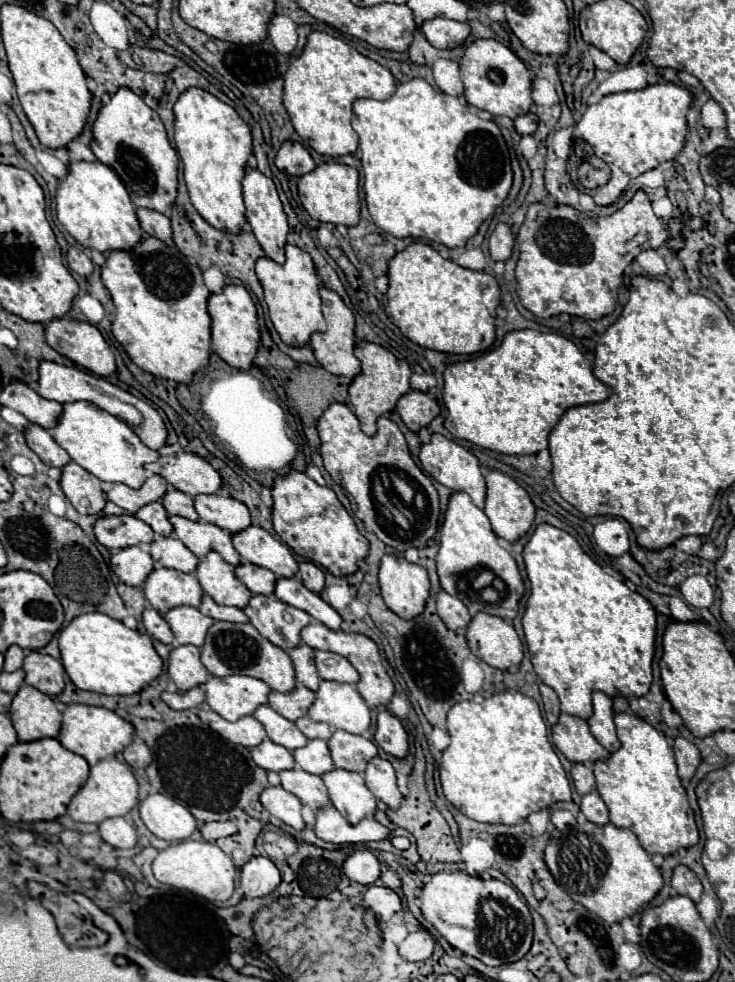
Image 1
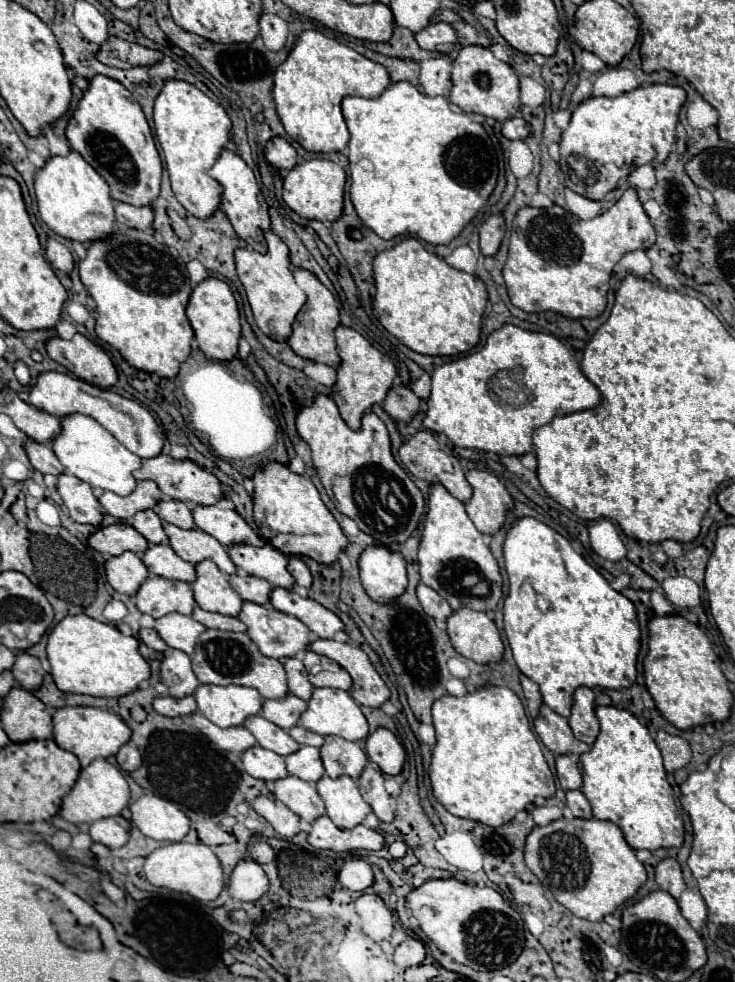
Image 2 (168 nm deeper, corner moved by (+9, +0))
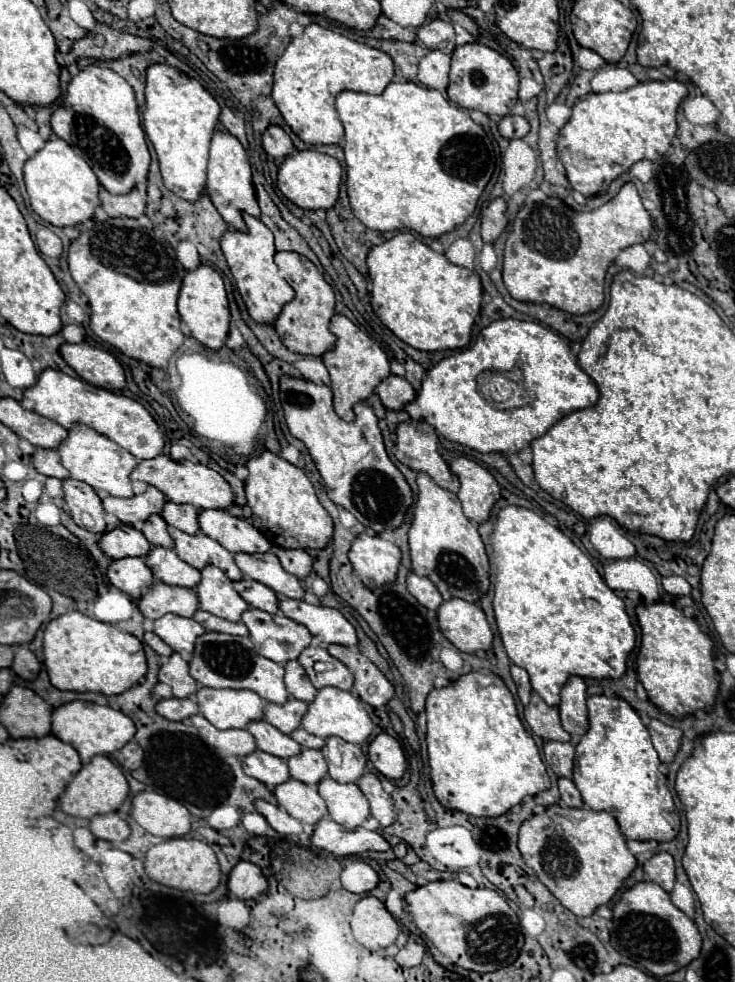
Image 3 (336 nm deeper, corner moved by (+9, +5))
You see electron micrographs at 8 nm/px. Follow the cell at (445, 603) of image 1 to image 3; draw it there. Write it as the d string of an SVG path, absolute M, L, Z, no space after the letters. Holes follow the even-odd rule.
M409 572L409 576L407 576L407 590L417 598L417 602L421 602L429 610L437 610L439 604L443 602L443 598L441 598L439 590L433 586L433 582L429 582L429 578L425 578L425 576L417 576L415 572Z

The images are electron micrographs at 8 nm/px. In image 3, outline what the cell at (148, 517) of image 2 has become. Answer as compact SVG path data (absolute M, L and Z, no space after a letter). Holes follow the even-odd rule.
M151 516L143 522L141 532L145 538L151 542L151 546L163 546L163 548L173 548L173 540L167 532L167 522L161 516Z

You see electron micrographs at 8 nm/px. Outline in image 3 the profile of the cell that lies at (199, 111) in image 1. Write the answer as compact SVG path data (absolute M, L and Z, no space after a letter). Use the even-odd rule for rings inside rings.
M149 64L145 78L145 112L143 130L153 144L167 190L195 202L207 180L209 142L219 122L219 104L193 78L167 64Z

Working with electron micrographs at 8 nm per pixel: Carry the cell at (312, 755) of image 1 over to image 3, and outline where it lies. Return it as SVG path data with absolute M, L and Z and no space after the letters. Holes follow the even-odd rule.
M305 748L301 754L287 760L291 778L305 782L305 784L319 784L327 774L327 762L321 750Z

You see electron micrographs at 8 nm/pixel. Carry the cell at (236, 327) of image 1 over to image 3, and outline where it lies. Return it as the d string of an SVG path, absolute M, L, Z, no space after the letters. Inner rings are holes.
M201 264L199 268L185 274L179 290L177 310L181 320L187 324L189 334L197 338L203 346L211 350L219 350L225 344L229 334L229 302L227 302L223 278L211 266Z

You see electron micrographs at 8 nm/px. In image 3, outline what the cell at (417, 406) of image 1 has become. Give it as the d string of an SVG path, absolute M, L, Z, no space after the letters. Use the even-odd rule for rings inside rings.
M393 374L377 386L377 394L383 406L389 410L401 410L405 404L415 400L415 390L411 388L411 384L405 378Z

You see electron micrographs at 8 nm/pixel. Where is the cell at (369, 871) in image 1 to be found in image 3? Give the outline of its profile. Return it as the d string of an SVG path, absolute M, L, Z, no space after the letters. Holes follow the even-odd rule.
M353 858L345 862L345 870L341 872L341 884L353 894L365 894L379 884L379 876L369 864L359 858Z

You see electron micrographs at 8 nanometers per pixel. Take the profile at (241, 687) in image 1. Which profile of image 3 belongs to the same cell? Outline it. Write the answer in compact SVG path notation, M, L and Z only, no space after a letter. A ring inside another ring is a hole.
M201 686L195 694L199 712L217 728L247 728L253 720L263 720L265 700L251 690L217 690Z

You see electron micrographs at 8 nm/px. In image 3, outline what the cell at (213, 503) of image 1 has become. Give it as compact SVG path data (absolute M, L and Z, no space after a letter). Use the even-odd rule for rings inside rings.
M203 510L199 512L199 526L203 534L209 534L209 538L217 538L221 546L227 550L245 552L245 554L257 554L267 552L271 548L269 540L247 520L235 518L225 510Z

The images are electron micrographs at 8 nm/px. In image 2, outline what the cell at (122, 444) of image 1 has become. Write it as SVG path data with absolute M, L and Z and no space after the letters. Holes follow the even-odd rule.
M71 413L61 417L61 433L51 441L51 449L65 465L67 473L89 483L91 487L109 489L117 495L129 495L137 485L133 471L141 467L141 457L123 447L101 423L97 423L89 415Z

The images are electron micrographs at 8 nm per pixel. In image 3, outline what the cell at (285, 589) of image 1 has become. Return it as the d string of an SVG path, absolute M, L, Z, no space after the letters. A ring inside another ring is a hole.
M281 598L279 610L287 618L303 624L311 632L311 636L321 636L325 644L341 644L341 646L359 644L353 624L335 608L311 606L303 600Z

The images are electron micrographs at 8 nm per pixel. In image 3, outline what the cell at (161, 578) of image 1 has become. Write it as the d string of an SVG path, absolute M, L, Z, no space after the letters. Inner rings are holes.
M153 582L151 588L143 590L143 596L139 600L139 610L145 618L157 620L165 614L177 614L183 618L191 618L195 610L199 608L195 590L169 586L163 582Z

